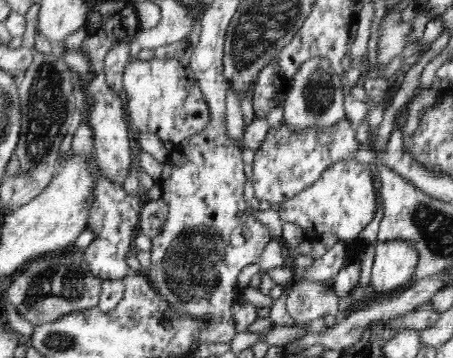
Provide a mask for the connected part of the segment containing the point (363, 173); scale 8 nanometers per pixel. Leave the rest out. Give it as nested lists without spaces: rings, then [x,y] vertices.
[[[346,158],[328,166],[314,185],[281,203],[279,216],[282,223],[295,224],[307,238],[320,239],[324,232],[332,232],[344,243],[358,237],[376,216],[376,210],[378,202],[372,172],[355,158]]]

